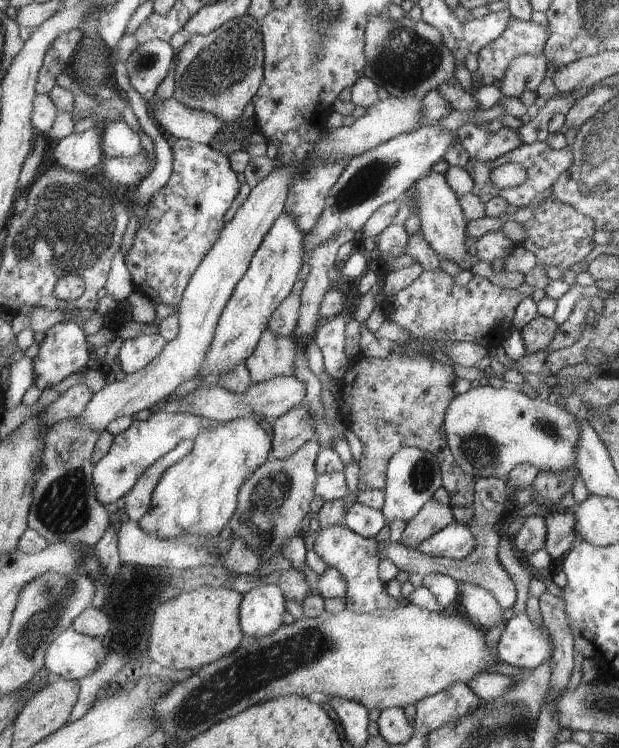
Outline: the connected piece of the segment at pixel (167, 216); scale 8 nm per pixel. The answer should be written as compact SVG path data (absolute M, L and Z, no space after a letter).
M178 139L172 146L172 152L173 170L170 180L148 202L146 218L140 223L134 244L132 244L132 248L126 250L124 260L132 277L134 290L142 292L155 305L166 304L176 308L183 300L192 275L198 270L204 256L215 246L216 240L220 238L222 230L226 226L224 216L238 194L240 182L234 174L234 168L230 168L231 162L228 162L228 156L212 149L210 145Z

